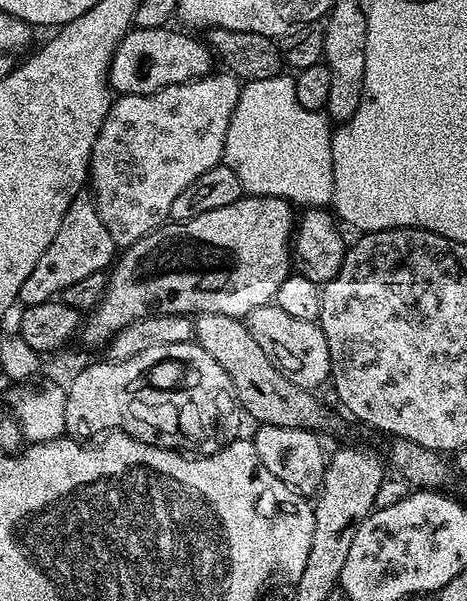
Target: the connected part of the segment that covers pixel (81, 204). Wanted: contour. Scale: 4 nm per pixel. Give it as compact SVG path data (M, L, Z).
M83 191L76 199L72 199L60 223L60 231L56 231L56 239L48 243L44 255L40 255L40 263L36 263L36 267L32 267L32 275L24 279L18 292L18 301L23 306L53 301L65 289L72 287L72 283L80 283L80 279L88 279L88 275L103 272L115 257L116 246L112 235L108 235L108 227L104 227L96 211L93 196Z

